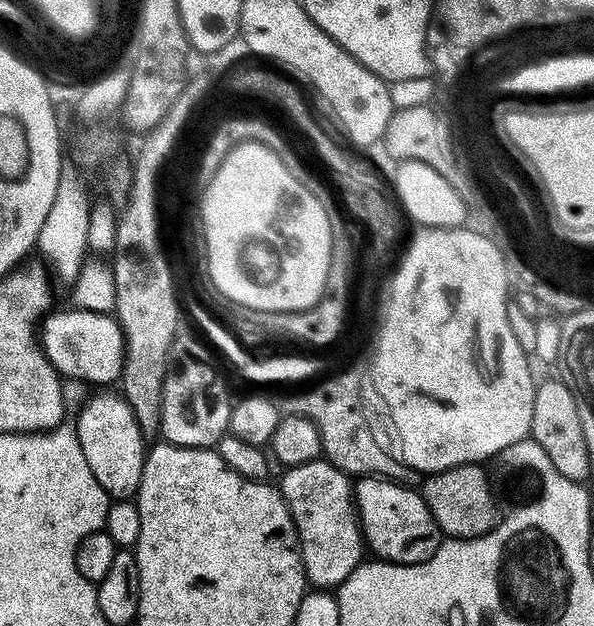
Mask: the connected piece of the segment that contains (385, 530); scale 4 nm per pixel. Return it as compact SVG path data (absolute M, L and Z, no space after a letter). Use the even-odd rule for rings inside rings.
M363 477L355 485L355 504L361 536L374 558L396 565L418 565L431 559L442 543L442 531L416 488L384 477Z

